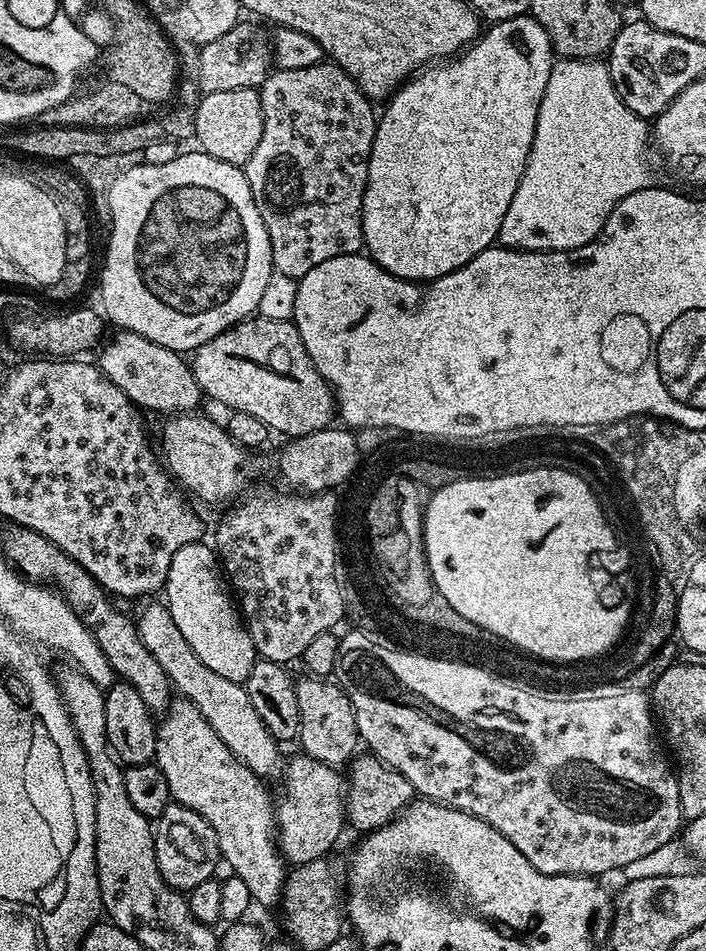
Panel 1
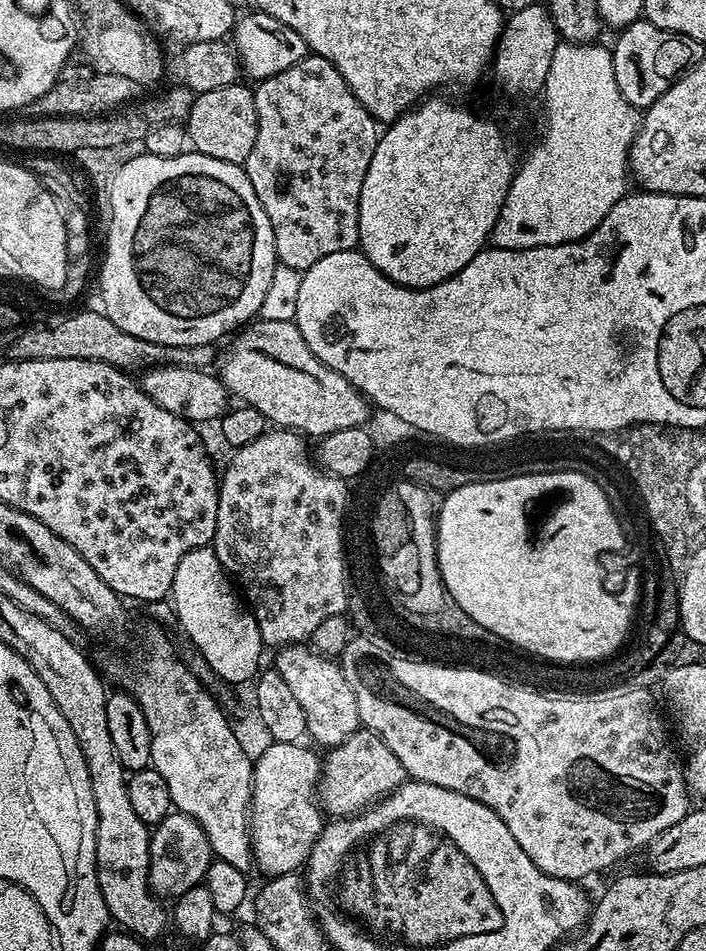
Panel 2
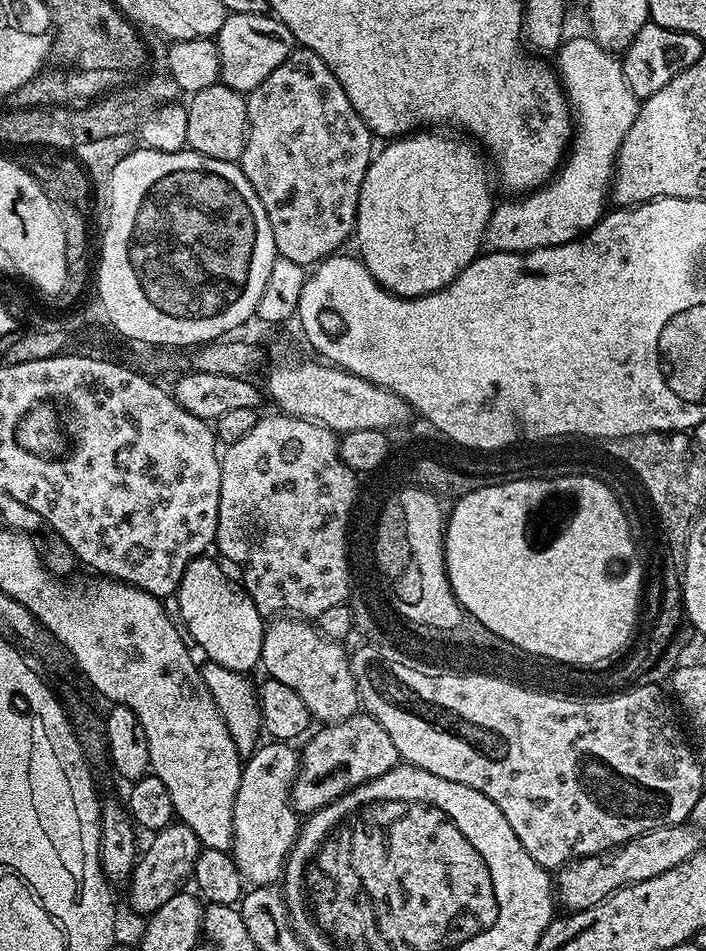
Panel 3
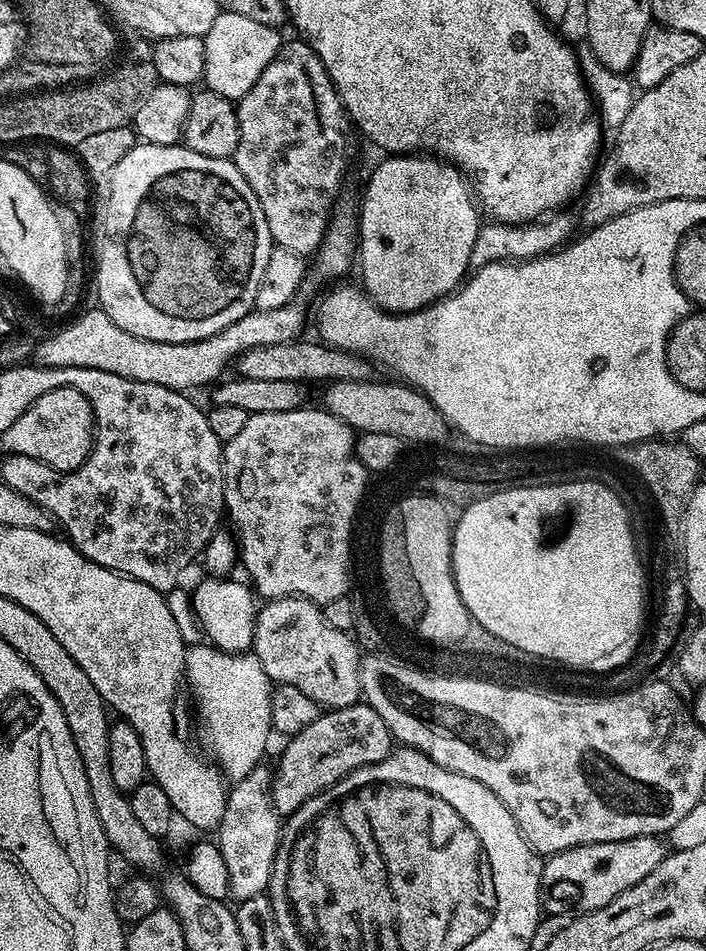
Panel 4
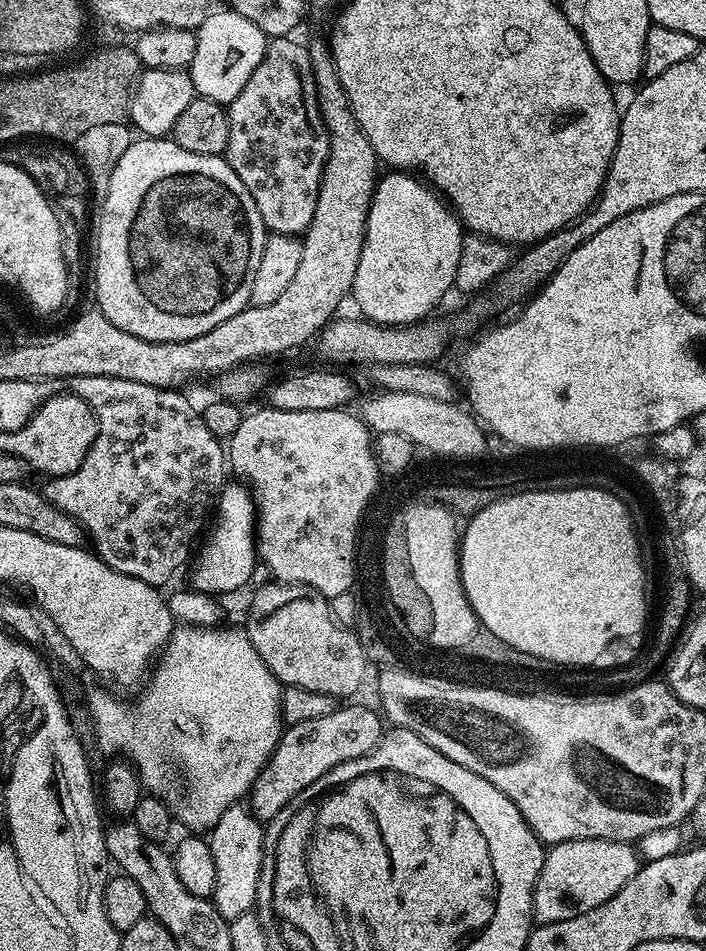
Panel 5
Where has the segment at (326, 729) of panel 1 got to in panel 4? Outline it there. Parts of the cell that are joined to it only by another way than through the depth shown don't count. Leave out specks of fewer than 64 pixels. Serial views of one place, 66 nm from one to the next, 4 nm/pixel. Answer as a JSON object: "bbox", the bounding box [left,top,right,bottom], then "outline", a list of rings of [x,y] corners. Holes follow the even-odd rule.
{"bbox":[252,596,361,709],"outline":[[[287,596],[267,601],[256,614],[252,648],[269,680],[298,686],[321,709],[345,708],[361,699],[361,645],[349,633],[329,628],[321,605],[311,600]]]}

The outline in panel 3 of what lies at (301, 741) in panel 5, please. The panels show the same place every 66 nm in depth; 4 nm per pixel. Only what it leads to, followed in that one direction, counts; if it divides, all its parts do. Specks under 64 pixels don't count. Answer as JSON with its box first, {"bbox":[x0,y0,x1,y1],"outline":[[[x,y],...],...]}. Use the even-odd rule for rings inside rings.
{"bbox":[292,710,400,814],"outline":[[[361,710],[355,716],[346,718],[337,724],[329,724],[319,729],[321,732],[313,731],[307,737],[308,745],[304,752],[299,753],[300,769],[296,771],[296,778],[292,781],[292,806],[300,814],[311,814],[317,812],[322,806],[334,802],[339,796],[345,796],[351,788],[356,788],[360,784],[370,782],[382,774],[386,774],[391,768],[397,767],[400,755],[390,742],[390,734],[382,730],[382,726],[367,712]]]}

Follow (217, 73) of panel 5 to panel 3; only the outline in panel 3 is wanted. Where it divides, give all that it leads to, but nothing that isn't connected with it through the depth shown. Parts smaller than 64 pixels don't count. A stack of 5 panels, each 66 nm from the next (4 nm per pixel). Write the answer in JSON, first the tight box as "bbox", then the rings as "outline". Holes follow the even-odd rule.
{"bbox":[214,12,294,94],"outline":[[[255,12],[254,14],[225,15],[218,34],[214,37],[218,58],[220,59],[220,80],[234,90],[245,94],[254,91],[294,50],[292,32],[280,20],[271,14]]]}

